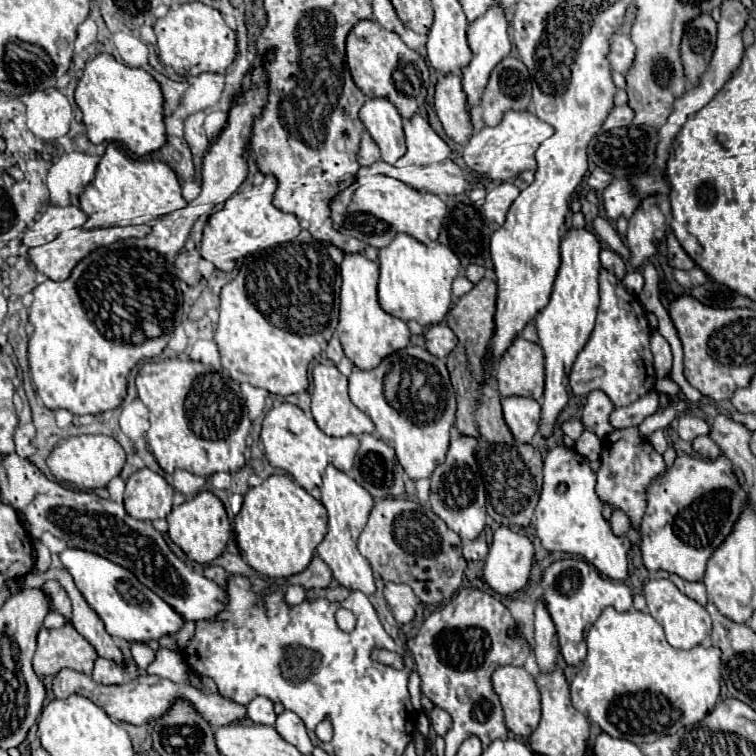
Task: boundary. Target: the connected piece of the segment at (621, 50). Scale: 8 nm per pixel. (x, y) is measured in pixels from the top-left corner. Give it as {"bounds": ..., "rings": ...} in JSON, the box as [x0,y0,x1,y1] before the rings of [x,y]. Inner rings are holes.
{"bounds":[610,32,636,74],"rings":[[[616,32],[614,40],[612,40],[612,48],[610,48],[612,70],[616,70],[620,74],[628,72],[634,64],[634,58],[636,58],[636,48],[634,48],[630,36],[626,36],[622,32]]]}

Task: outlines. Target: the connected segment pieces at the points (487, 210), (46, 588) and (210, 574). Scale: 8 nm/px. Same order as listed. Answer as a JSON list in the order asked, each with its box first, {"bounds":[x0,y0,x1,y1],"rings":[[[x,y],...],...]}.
[{"bounds":[479,182,520,226],"rings":[[[502,182],[500,186],[494,186],[486,194],[484,204],[479,209],[480,214],[486,220],[496,222],[496,224],[502,226],[504,220],[506,220],[506,212],[510,208],[510,204],[516,200],[518,192],[520,190],[512,182]]]},{"bounds":[40,580,72,620],"rings":[[[48,580],[48,582],[44,582],[40,590],[46,594],[46,598],[48,598],[48,602],[50,602],[50,610],[52,610],[52,612],[62,614],[66,620],[72,616],[70,598],[68,598],[68,594],[62,590],[62,586],[60,586],[60,582],[58,582],[58,580]]]},{"bounds":[204,566,226,586],"rings":[[[206,566],[206,568],[204,568],[204,576],[206,576],[208,580],[216,582],[218,586],[226,584],[226,572],[224,572],[224,568],[220,568],[220,566]]]}]

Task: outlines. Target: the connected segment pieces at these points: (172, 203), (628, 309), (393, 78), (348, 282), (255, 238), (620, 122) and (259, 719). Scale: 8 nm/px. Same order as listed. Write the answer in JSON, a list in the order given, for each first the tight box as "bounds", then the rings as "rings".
[{"bounds":[80,144,188,230],"rings":[[[108,144],[104,156],[98,162],[94,180],[80,194],[80,208],[86,212],[86,230],[104,226],[128,226],[150,224],[152,220],[166,216],[188,202],[182,198],[176,172],[160,160],[134,160],[124,154],[116,144]]]},{"bounds":[570,268,654,406],"rings":[[[602,268],[598,286],[600,304],[596,328],[592,330],[590,340],[586,342],[572,366],[570,388],[576,396],[586,396],[592,390],[602,390],[610,396],[614,406],[626,406],[654,388],[650,326],[646,320],[646,310],[642,308],[638,296],[628,292],[614,274]]]},{"bounds":[346,20,430,118],"rings":[[[360,20],[346,40],[346,60],[356,86],[368,98],[386,98],[398,108],[402,118],[414,116],[414,112],[424,104],[430,86],[430,72],[424,58],[410,50],[398,34],[384,30],[374,20]]]},{"bounds":[335,254,410,368],"rings":[[[344,254],[340,264],[342,278],[340,292],[339,322],[335,335],[338,337],[344,354],[358,366],[358,368],[374,368],[382,356],[404,348],[410,342],[410,330],[406,322],[400,318],[390,316],[378,304],[378,264],[364,258],[362,254]]]},{"bounds":[202,174,300,272],"rings":[[[272,174],[264,176],[264,182],[258,186],[244,188],[226,200],[224,208],[214,212],[202,232],[202,258],[212,262],[218,270],[230,272],[238,258],[244,258],[252,252],[264,250],[268,246],[288,242],[300,234],[300,224],[294,214],[286,214],[272,204],[276,192],[276,178]]]},{"bounds":[602,106,634,130],"rings":[[[616,106],[610,116],[606,118],[606,122],[602,124],[604,130],[612,130],[612,128],[620,128],[620,126],[628,126],[634,118],[634,110],[630,106]]]},{"bounds":[248,696,276,726],"rings":[[[258,696],[254,698],[250,704],[248,704],[248,718],[254,722],[254,724],[268,724],[272,726],[276,722],[276,714],[274,714],[274,704],[264,698],[264,696]]]}]

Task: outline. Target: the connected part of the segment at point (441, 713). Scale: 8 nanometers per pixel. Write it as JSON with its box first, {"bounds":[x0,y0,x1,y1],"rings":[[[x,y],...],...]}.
{"bounds":[430,708,452,736],"rings":[[[434,708],[430,712],[430,724],[432,724],[432,728],[434,728],[434,732],[438,736],[444,736],[450,730],[450,726],[452,726],[452,718],[450,718],[450,714],[446,710]]]}

